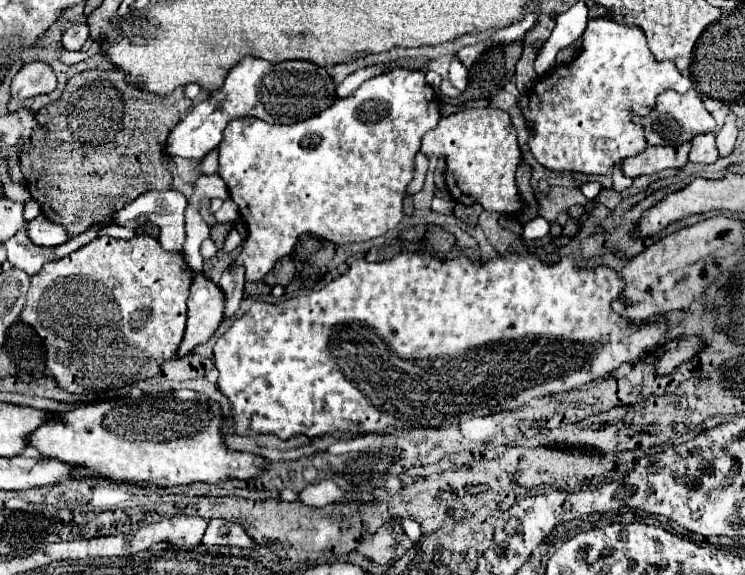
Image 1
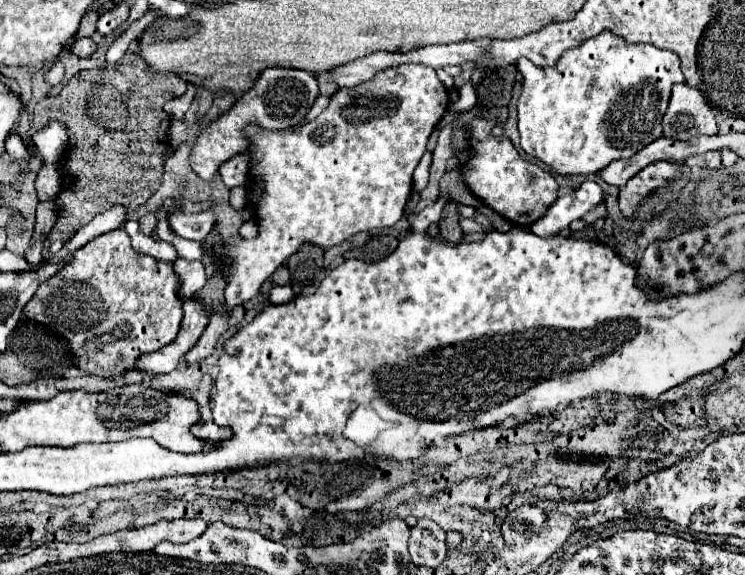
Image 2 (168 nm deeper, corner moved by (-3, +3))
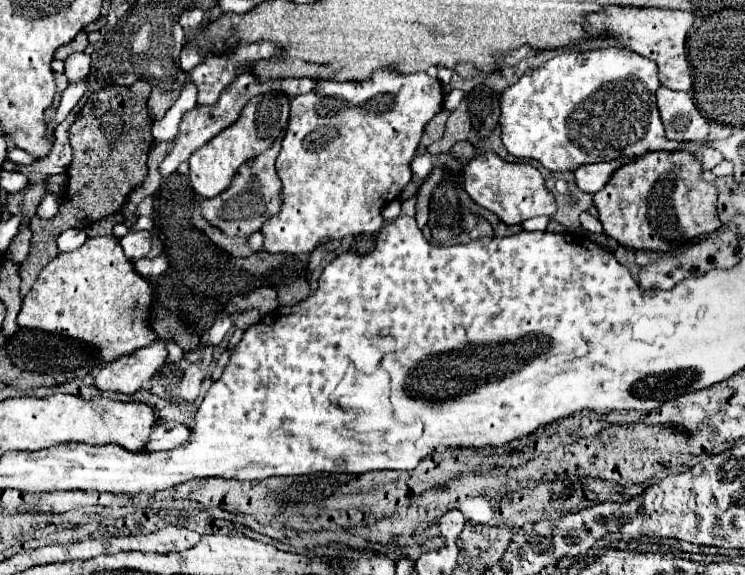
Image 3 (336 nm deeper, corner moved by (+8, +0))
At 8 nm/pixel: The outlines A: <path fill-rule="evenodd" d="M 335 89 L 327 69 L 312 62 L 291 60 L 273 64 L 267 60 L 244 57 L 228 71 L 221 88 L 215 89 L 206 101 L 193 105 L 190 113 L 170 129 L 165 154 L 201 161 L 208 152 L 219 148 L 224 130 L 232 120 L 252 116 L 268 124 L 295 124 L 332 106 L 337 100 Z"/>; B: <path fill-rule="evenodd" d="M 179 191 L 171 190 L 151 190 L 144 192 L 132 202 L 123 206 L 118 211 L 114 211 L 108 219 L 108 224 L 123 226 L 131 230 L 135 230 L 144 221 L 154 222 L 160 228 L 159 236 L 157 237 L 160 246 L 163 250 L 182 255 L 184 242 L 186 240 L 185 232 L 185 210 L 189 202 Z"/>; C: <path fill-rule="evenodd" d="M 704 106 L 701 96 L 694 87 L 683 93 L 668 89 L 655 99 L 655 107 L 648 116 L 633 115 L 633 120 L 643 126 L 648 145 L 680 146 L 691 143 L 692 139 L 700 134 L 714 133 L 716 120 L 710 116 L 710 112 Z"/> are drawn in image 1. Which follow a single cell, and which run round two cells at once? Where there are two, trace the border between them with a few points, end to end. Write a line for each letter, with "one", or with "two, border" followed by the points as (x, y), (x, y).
A: one
B: one
C: one

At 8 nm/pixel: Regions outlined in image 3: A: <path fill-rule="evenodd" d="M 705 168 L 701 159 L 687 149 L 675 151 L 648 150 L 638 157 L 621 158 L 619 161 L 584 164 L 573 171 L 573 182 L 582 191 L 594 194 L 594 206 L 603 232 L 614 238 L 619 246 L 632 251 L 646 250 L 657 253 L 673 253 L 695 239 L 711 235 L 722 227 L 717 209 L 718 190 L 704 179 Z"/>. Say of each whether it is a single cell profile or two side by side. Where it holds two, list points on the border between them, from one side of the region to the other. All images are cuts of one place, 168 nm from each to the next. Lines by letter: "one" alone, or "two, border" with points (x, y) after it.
A: two, border (628, 158), (608, 176), (602, 187), (593, 193)

